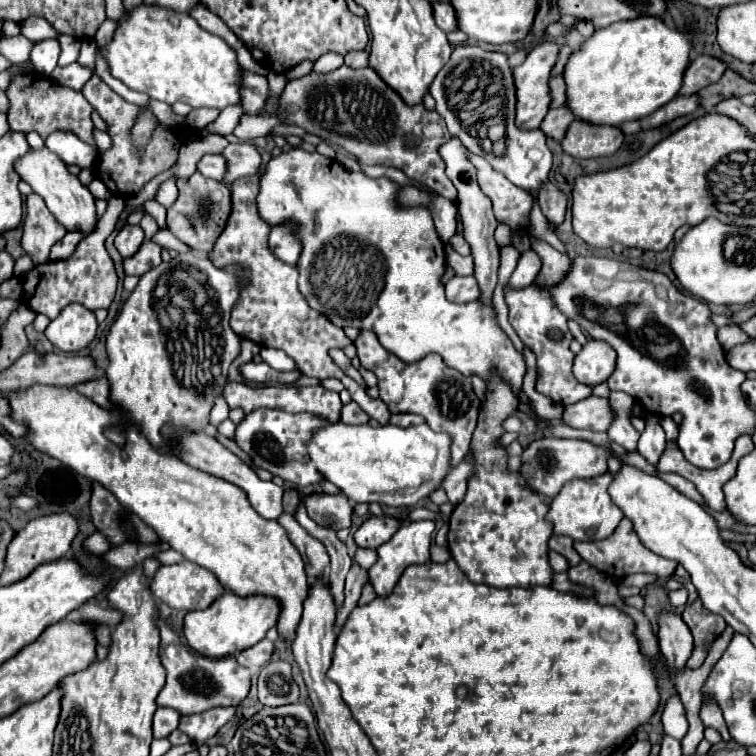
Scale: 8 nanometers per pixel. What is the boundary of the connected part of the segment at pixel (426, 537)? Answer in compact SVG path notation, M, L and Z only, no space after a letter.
M431 520L409 522L401 530L397 530L389 542L385 542L377 548L379 560L369 568L369 578L371 578L371 584L377 592L377 596L389 596L389 592L395 588L395 584L399 582L399 576L403 574L403 570L407 566L429 562L429 544L431 544L433 530L435 530L435 522L431 522Z

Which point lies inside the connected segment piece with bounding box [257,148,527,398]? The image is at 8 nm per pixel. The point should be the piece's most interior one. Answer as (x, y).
(366, 263)

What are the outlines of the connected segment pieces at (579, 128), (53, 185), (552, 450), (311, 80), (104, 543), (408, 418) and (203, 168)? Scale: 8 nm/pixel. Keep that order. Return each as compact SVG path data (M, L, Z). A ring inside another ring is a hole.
M573 120L565 138L561 140L561 148L573 158L591 160L615 154L621 142L623 142L623 132L619 128L605 128Z
M47 148L43 150L31 150L27 156L23 156L21 160L17 160L15 170L19 172L19 176L39 194L43 196L47 208L51 210L51 214L55 216L55 220L67 230L67 232L81 232L81 234L91 234L97 228L97 210L95 210L95 198L93 194L87 190L87 186L83 186L77 176L69 174L69 170L65 168L65 162L59 160L53 152L49 152Z
M547 436L547 438L531 442L523 450L519 474L525 478L527 486L533 492L543 494L547 498L553 498L553 496L557 496L561 486L569 480L593 478L593 476L599 476L601 472L607 472L607 462L605 462L607 456L609 454L601 446L595 446L587 440L567 440L567 438Z
M343 64L341 68L329 72L329 74L319 74L319 72L309 72L307 76L287 80L279 100L277 100L277 118L285 124L291 126L301 126L305 132L315 134L323 138L329 144L335 144L343 148L347 154L355 156L359 162L373 166L393 166L403 170L411 180L417 180L431 190L439 192L441 196L455 200L457 190L451 184L451 180L445 176L445 164L437 152L437 146L441 146L445 140L449 140L449 132L445 128L445 122L435 110L427 110L423 104L405 104L405 100L385 84L385 80L373 72L371 66L365 68L351 68Z
M96 532L84 541L84 549L94 555L105 554L111 548L110 542L100 532Z
M391 414L389 418L389 424L393 426L413 426L413 424L423 424L425 418L419 416L419 414Z
M205 154L199 160L197 170L203 176L209 176L209 178L215 178L215 180L221 180L223 182L223 178L227 174L227 160L221 154Z

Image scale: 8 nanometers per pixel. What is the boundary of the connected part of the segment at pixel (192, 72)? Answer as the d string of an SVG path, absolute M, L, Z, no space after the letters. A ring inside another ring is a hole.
M141 4L119 20L113 40L101 48L101 54L107 58L115 78L131 90L145 92L155 100L167 104L185 102L191 108L207 106L217 110L243 102L243 70L237 62L237 52L219 36L205 32L189 14Z

